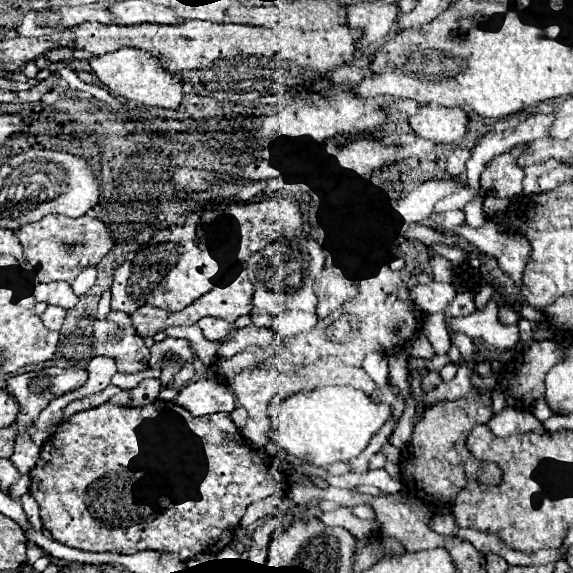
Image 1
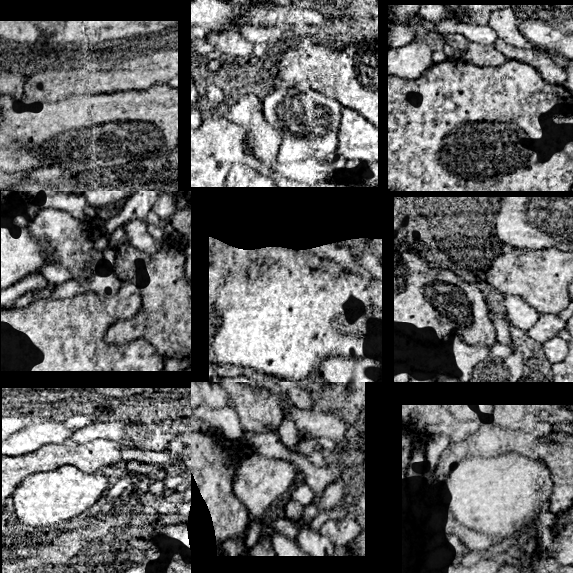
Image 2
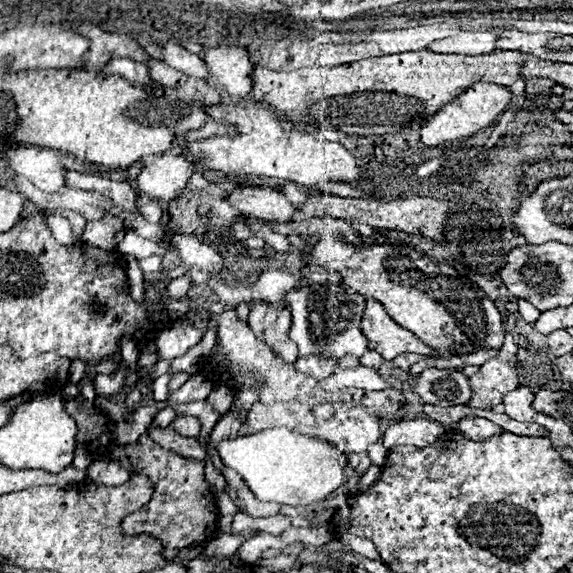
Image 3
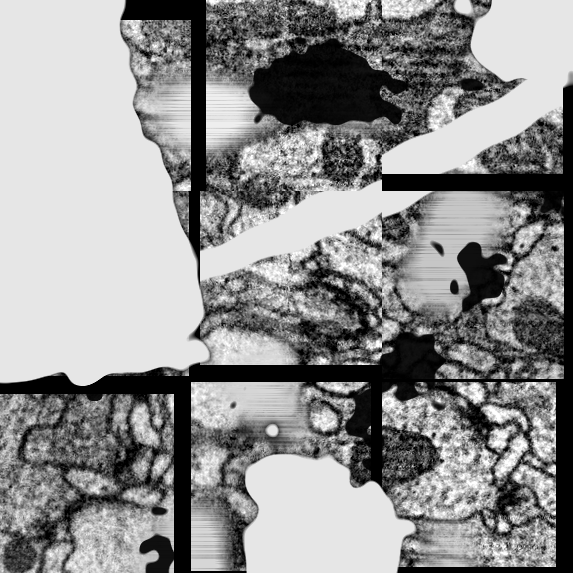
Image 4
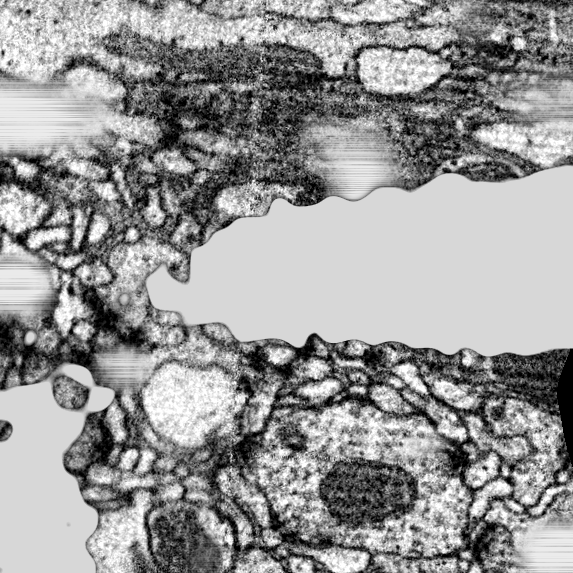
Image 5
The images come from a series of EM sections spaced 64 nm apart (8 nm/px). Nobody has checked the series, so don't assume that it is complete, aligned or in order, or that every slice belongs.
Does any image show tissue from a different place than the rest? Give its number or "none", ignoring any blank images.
none

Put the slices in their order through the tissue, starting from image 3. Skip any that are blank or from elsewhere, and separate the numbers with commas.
3, 1, 2, 5, 4

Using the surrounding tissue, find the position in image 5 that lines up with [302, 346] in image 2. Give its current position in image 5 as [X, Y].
[53, 57]

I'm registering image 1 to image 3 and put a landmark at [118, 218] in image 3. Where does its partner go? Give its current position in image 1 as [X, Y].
[488, 170]

